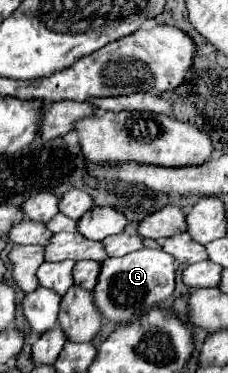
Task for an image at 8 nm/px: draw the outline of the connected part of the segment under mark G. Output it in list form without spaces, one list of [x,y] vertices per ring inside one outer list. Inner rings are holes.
[[[139,249],[125,257],[109,257],[101,263],[99,283],[93,289],[95,305],[99,307],[103,319],[115,323],[137,321],[151,307],[157,307],[165,301],[175,289],[175,259],[163,249]]]

